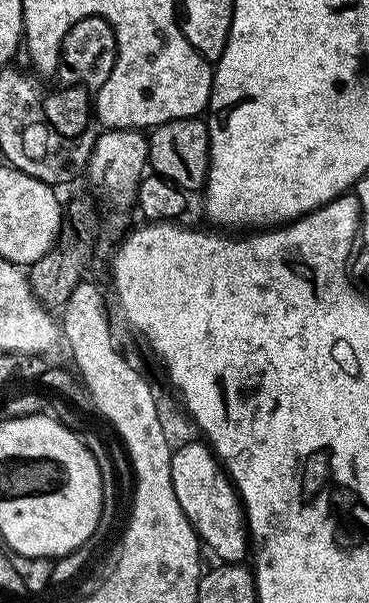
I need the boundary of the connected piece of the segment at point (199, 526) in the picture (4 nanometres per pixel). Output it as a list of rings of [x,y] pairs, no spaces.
[[[200,443],[181,444],[178,448],[176,445],[172,449],[171,486],[175,486],[175,498],[179,498],[179,506],[183,506],[183,514],[187,514],[202,545],[208,551],[210,548],[218,556],[216,559],[220,563],[240,564],[251,552],[245,509],[232,480],[217,457],[213,455],[208,443]]]

